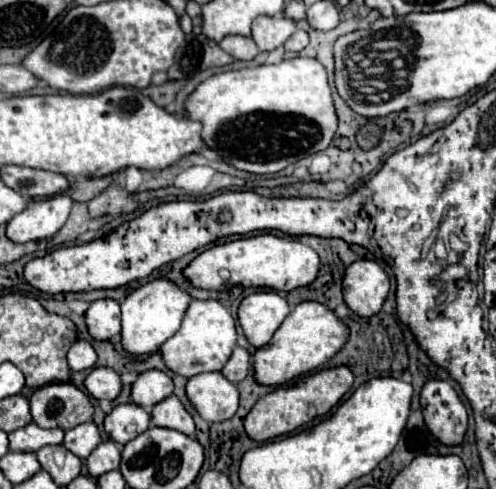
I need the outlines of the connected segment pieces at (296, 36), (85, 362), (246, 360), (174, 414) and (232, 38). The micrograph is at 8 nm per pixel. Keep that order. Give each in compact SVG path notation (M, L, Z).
M296 30L294 34L292 34L292 38L288 38L288 42L284 44L284 50L292 50L292 52L300 52L300 50L304 50L306 46L308 46L308 32L306 30Z
M76 340L76 342L70 346L70 350L68 350L68 366L70 366L70 370L74 370L74 372L94 368L96 360L98 360L96 350L94 350L92 344L86 342L86 340Z
M236 346L234 352L232 352L232 356L230 356L230 360L228 360L226 366L222 368L222 374L224 374L232 384L238 384L238 382L242 382L242 380L246 378L248 370L250 370L250 354L248 354L244 348Z
M174 394L168 396L166 400L158 402L152 408L152 424L162 426L162 428L174 428L188 436L194 436L194 430L196 430L192 416L186 412L182 402Z
M230 34L220 42L220 48L238 60L252 60L258 54L258 46L250 36Z

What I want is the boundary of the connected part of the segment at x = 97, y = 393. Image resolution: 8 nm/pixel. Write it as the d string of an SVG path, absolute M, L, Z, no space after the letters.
M94 368L86 378L86 390L96 398L114 400L122 390L122 380L112 368Z

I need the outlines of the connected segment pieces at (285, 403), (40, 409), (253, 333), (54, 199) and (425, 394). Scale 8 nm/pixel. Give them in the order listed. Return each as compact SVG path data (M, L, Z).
M338 366L338 368L320 370L308 378L300 378L294 386L276 388L274 392L262 396L244 418L246 434L256 442L264 442L264 440L294 432L296 428L314 420L316 416L328 414L340 402L340 398L352 388L352 384L354 384L354 374L350 372L350 368Z
M54 382L38 388L30 398L32 420L44 428L70 430L78 424L90 422L94 406L80 388L72 382Z
M276 292L250 294L240 302L238 308L240 326L254 348L266 346L288 314L288 302Z
M54 194L50 198L36 200L8 222L6 236L12 238L12 242L50 238L64 226L72 204L74 200L68 194Z
M430 380L420 394L428 430L446 446L458 446L468 428L468 412L456 390L444 380Z

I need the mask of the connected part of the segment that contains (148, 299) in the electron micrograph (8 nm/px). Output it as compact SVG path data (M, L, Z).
M158 278L152 280L134 292L120 304L122 306L122 346L130 354L146 354L158 352L160 346L178 332L182 318L188 310L190 294L184 292L176 282Z

